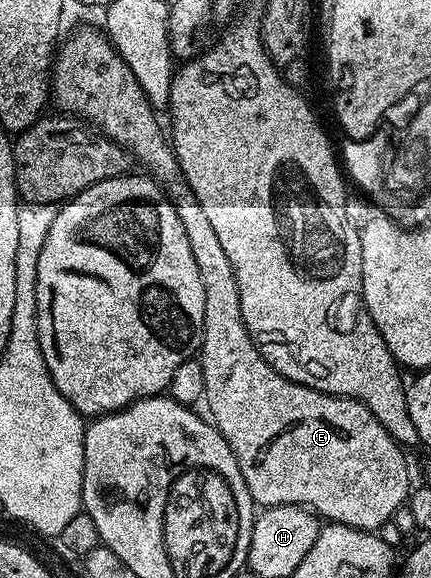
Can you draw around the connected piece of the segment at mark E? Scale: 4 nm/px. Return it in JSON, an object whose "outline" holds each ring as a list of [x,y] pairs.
{"outline":[[[84,27],[66,39],[54,56],[54,66],[50,72],[50,95],[54,103],[65,107],[68,110],[65,112],[87,121],[115,143],[122,144],[133,160],[141,163],[144,166],[141,168],[164,188],[164,194],[176,206],[178,217],[182,217],[182,227],[186,229],[186,237],[190,237],[198,273],[202,273],[202,289],[206,289],[204,336],[198,352],[206,376],[203,402],[208,403],[207,414],[211,422],[215,423],[222,437],[226,437],[238,461],[238,469],[242,469],[242,477],[246,477],[246,489],[250,489],[253,504],[261,508],[278,505],[306,507],[329,523],[341,523],[359,531],[379,532],[380,527],[391,520],[395,510],[406,503],[410,494],[405,448],[376,420],[370,408],[357,399],[343,399],[341,395],[327,395],[306,385],[298,385],[279,375],[264,360],[242,319],[234,265],[230,265],[202,205],[198,205],[198,197],[194,197],[190,185],[184,180],[171,142],[165,132],[164,135],[160,132],[160,123],[156,120],[157,108],[147,99],[134,73],[103,30]]]}

